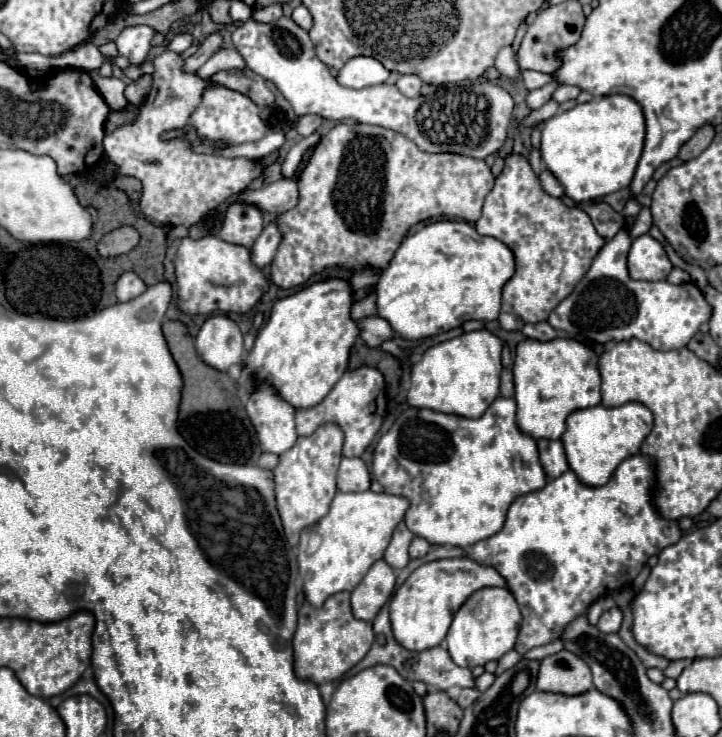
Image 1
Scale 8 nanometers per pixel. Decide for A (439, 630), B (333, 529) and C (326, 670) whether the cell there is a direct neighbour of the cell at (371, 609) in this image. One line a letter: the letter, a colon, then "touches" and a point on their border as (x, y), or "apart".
A: touches (391, 596)
B: touches (366, 573)
C: touches (352, 612)

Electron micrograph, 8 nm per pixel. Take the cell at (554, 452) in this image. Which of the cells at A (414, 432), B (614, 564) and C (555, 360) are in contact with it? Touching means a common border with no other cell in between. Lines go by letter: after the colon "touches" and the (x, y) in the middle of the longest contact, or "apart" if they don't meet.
A: touches (540, 462)
B: touches (559, 475)
C: touches (548, 439)

